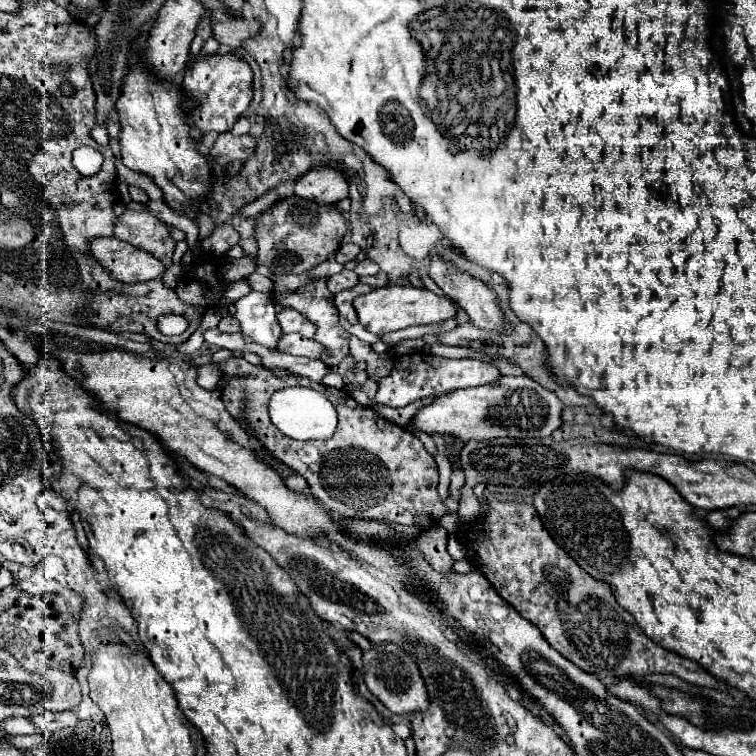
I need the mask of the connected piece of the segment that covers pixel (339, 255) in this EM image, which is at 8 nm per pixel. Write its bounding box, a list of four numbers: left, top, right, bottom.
[336,242,360,264]

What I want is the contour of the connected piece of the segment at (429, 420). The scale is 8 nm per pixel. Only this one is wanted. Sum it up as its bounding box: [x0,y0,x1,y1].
[412,376,562,440]

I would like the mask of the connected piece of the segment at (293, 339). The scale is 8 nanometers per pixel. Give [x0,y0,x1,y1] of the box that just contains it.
[276,334,324,358]

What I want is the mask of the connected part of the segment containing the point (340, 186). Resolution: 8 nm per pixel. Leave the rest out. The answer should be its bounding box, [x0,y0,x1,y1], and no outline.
[294,166,348,204]

